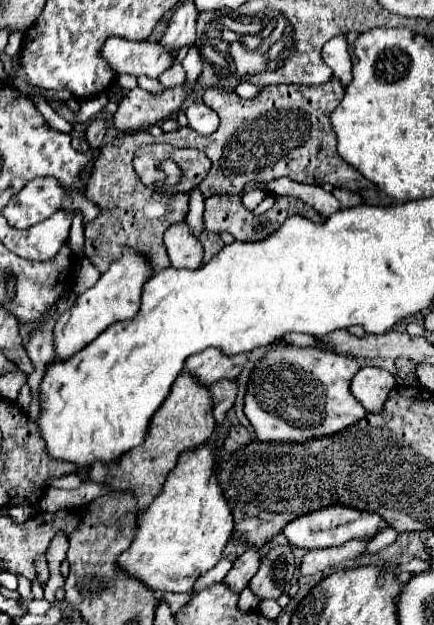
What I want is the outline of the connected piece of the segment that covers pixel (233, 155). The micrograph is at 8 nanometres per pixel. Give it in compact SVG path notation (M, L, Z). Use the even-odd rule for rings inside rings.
M337 78L323 86L277 84L265 86L257 98L243 100L235 92L207 90L203 98L221 100L221 126L211 136L201 136L191 128L167 132L157 142L169 142L179 148L203 148L209 156L211 170L197 186L205 198L215 194L241 194L247 182L271 182L287 176L305 184L333 184L359 192L373 188L353 166L343 162L337 154L337 138L329 116L343 100L345 88ZM217 148L217 150L215 150Z

